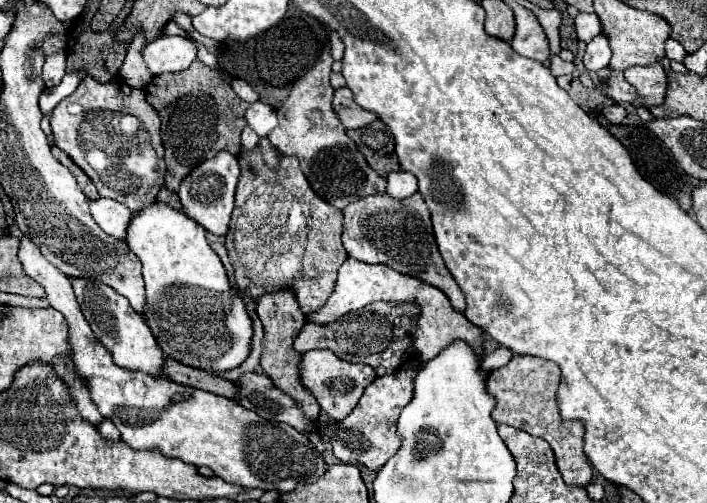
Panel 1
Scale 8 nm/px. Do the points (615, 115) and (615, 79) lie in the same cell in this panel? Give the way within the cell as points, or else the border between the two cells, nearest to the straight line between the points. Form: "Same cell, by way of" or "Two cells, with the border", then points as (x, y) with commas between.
Two cells, with the border (610, 102), (622, 104)

